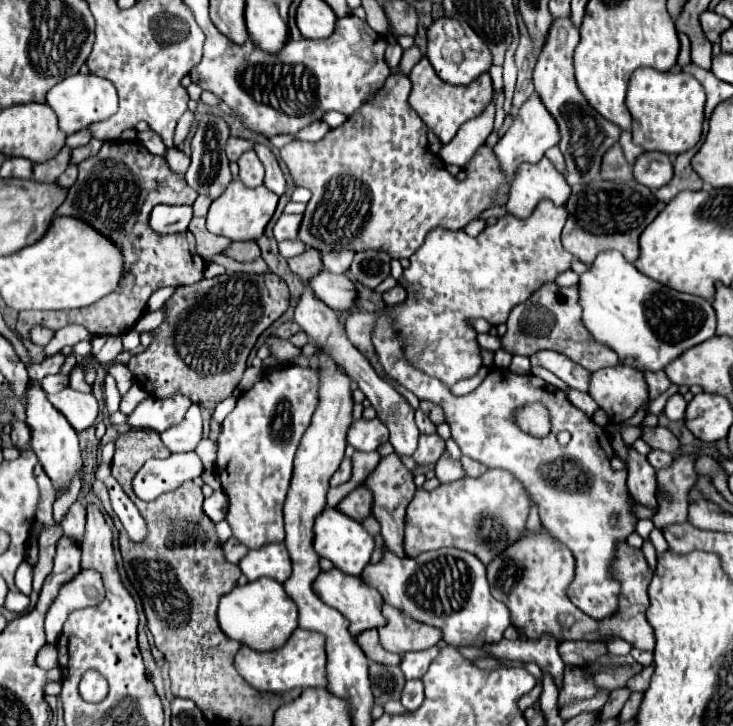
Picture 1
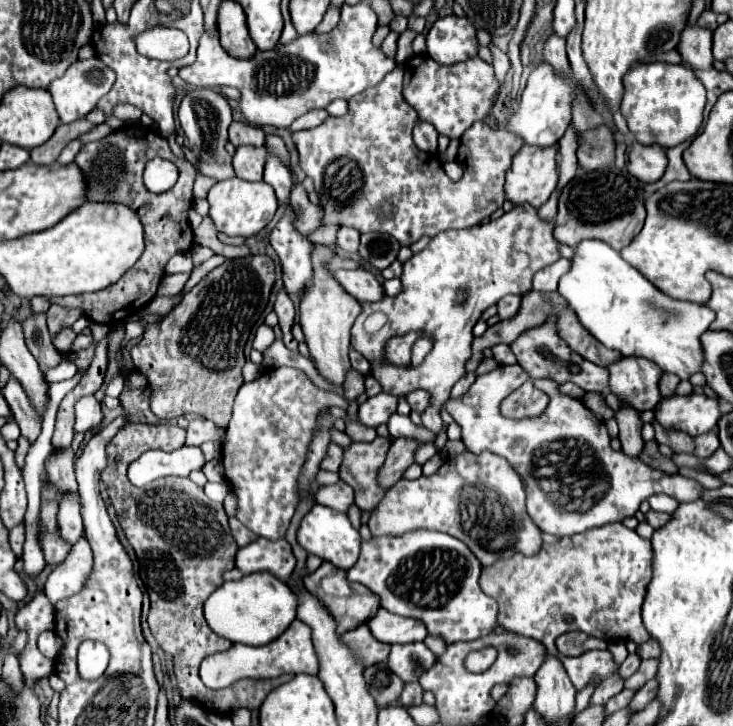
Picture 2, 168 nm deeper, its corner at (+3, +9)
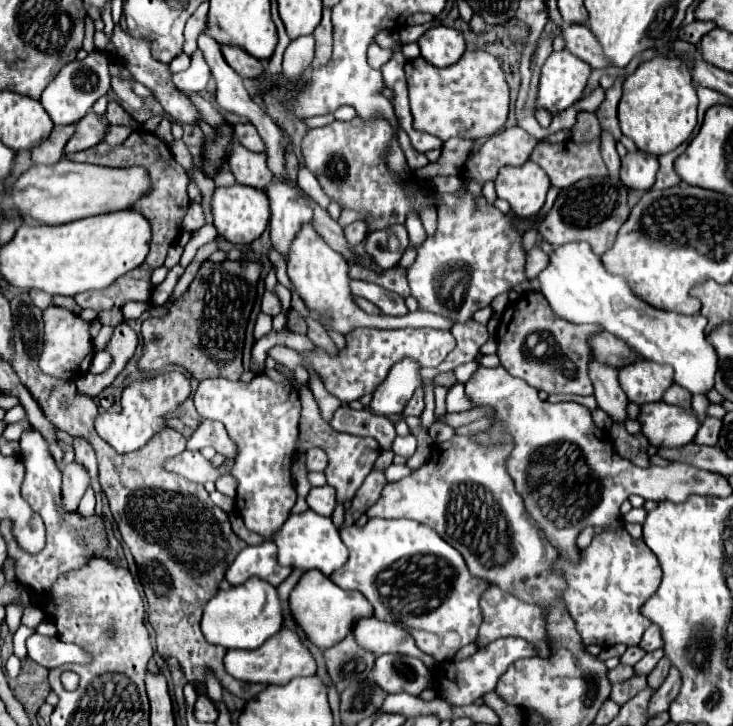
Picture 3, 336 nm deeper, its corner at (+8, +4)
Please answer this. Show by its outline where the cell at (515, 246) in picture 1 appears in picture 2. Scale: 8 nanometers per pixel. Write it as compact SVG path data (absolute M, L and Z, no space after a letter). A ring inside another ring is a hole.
M527 203L515 205L509 213L505 213L503 217L499 217L495 221L487 221L487 223L481 223L481 225L475 225L469 229L459 229L459 231L443 231L443 233L435 235L431 239L431 243L421 253L415 253L407 263L403 263L403 275L401 275L403 293L399 293L397 297L385 297L383 301L377 301L377 303L363 303L363 311L351 327L351 347L369 359L369 363L373 367L373 377L381 383L384 392L395 396L406 396L410 393L410 389L429 391L431 401L435 401L435 403L431 403L427 407L427 411L423 413L423 425L427 429L431 429L433 433L439 433L441 425L443 425L439 413L441 413L445 401L449 399L453 383L465 375L465 363L471 357L473 325L481 319L483 311L487 307L495 305L501 297L505 297L509 293L521 295L525 291L531 291L533 275L539 269L555 263L561 257L557 245L559 243L553 239L553 223L539 219L537 209L533 209ZM375 311L385 313L387 323L377 333L369 333L369 331L365 331L363 323ZM419 329L425 329L427 333L431 333L435 337L433 349L429 351L425 361L415 369L385 365L383 363L383 347L385 347L387 339L393 335L403 335L407 331L419 331Z

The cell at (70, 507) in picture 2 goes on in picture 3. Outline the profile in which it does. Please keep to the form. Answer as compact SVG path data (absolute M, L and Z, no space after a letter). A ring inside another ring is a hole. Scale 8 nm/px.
M72 462L68 466L62 466L62 504L66 512L78 510L88 482L88 474L80 464Z

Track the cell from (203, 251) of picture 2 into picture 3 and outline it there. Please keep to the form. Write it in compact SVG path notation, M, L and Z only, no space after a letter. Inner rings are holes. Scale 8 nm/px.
M180 264L175 265L170 269L165 280L158 286L154 287L151 296L151 301L154 303L154 305L162 306L164 303L166 303L184 271L185 269Z

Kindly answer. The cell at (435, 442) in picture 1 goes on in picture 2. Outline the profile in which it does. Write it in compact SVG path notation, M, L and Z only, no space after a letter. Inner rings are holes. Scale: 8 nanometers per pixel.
M395 439L395 443L391 445L385 463L379 469L379 487L381 489L389 489L391 485L395 485L405 469L413 463L413 453L417 449L417 443L413 439Z

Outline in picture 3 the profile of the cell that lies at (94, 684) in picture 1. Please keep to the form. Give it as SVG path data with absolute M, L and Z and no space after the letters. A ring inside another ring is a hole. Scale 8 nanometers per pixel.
M32 634L26 640L28 656L44 668L56 668L64 664L86 666L92 662L92 654L76 644L62 642L58 637Z

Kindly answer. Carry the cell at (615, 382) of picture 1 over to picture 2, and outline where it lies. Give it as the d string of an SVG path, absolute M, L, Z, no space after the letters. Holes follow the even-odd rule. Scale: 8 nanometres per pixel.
M621 357L615 365L607 367L609 371L609 389L621 399L621 401L629 401L637 411L647 411L653 409L659 399L659 379L663 375L663 369L659 369L659 365L655 365L653 361L647 361L643 357Z

